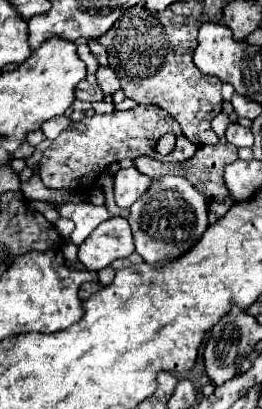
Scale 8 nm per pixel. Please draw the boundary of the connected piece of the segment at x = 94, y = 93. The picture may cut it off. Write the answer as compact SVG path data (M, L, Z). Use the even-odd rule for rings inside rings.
M88 74L88 76L76 86L76 98L78 98L78 100L88 100L88 102L104 100L104 94L102 94L100 86L96 84L94 74Z

